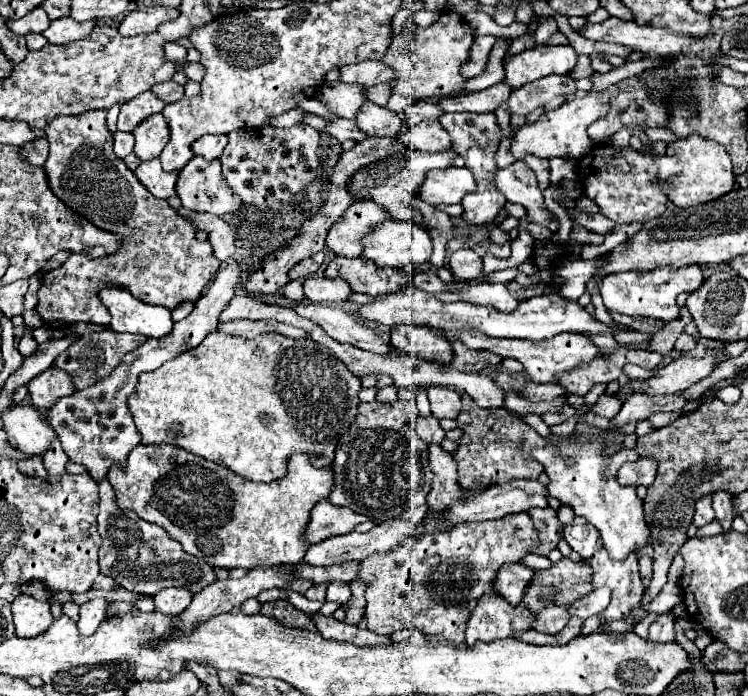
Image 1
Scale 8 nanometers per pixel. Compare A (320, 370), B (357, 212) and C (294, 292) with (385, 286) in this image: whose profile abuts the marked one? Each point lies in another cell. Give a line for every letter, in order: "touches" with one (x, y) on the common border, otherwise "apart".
A: apart
B: touches (348, 257)
C: apart

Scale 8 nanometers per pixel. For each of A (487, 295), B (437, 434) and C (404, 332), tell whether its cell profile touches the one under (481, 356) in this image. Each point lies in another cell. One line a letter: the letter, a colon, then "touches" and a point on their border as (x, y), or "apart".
A: apart
B: apart
C: touches (452, 352)

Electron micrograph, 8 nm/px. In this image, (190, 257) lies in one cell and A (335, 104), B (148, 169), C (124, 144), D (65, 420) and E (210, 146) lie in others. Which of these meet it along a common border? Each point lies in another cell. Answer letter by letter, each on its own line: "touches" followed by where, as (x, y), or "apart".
A: apart
B: touches (146, 187)
C: touches (114, 150)
D: touches (208, 283)
E: apart

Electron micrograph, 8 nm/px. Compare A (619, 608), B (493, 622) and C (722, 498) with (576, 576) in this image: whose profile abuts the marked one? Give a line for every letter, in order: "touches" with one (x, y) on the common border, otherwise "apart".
A: touches (592, 572)
B: touches (529, 614)
C: apart

